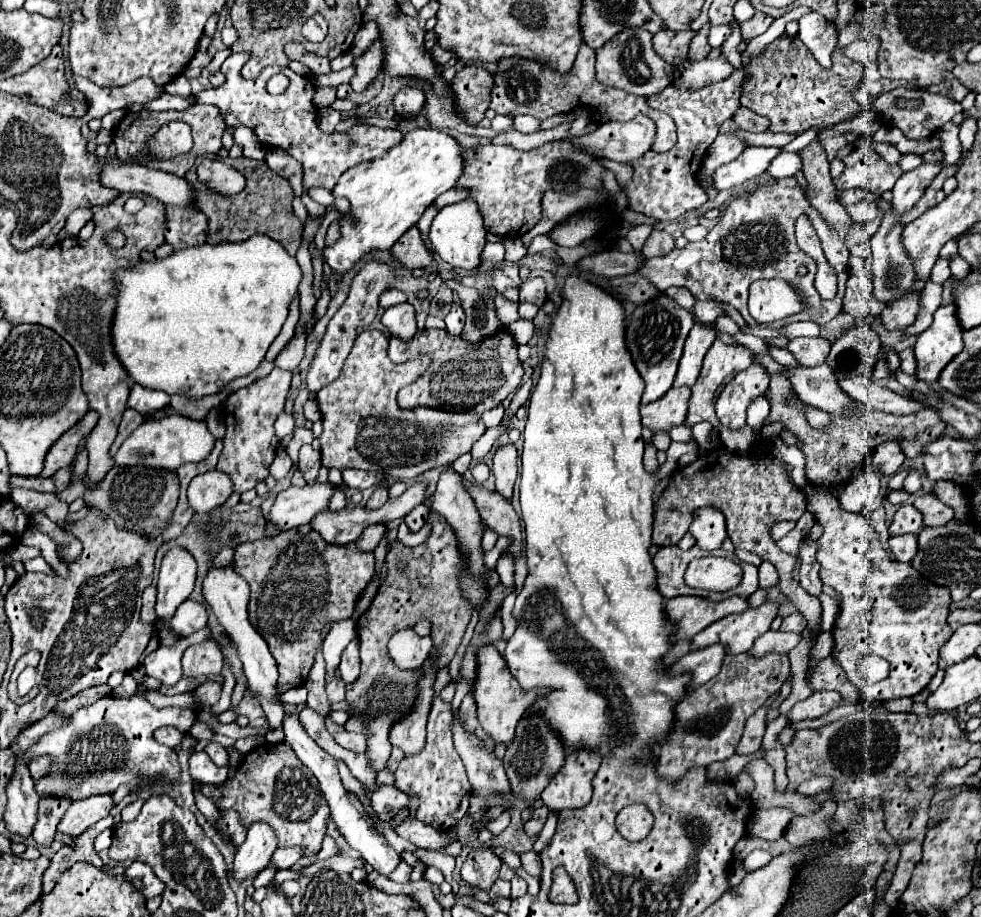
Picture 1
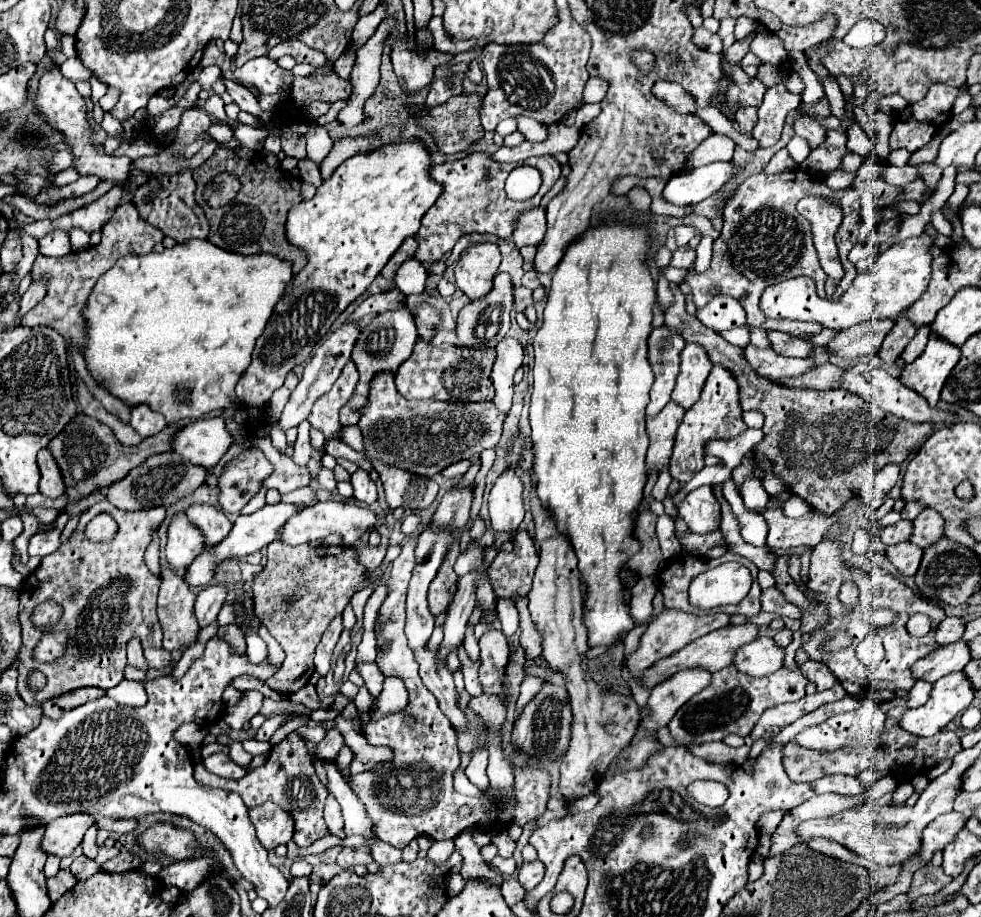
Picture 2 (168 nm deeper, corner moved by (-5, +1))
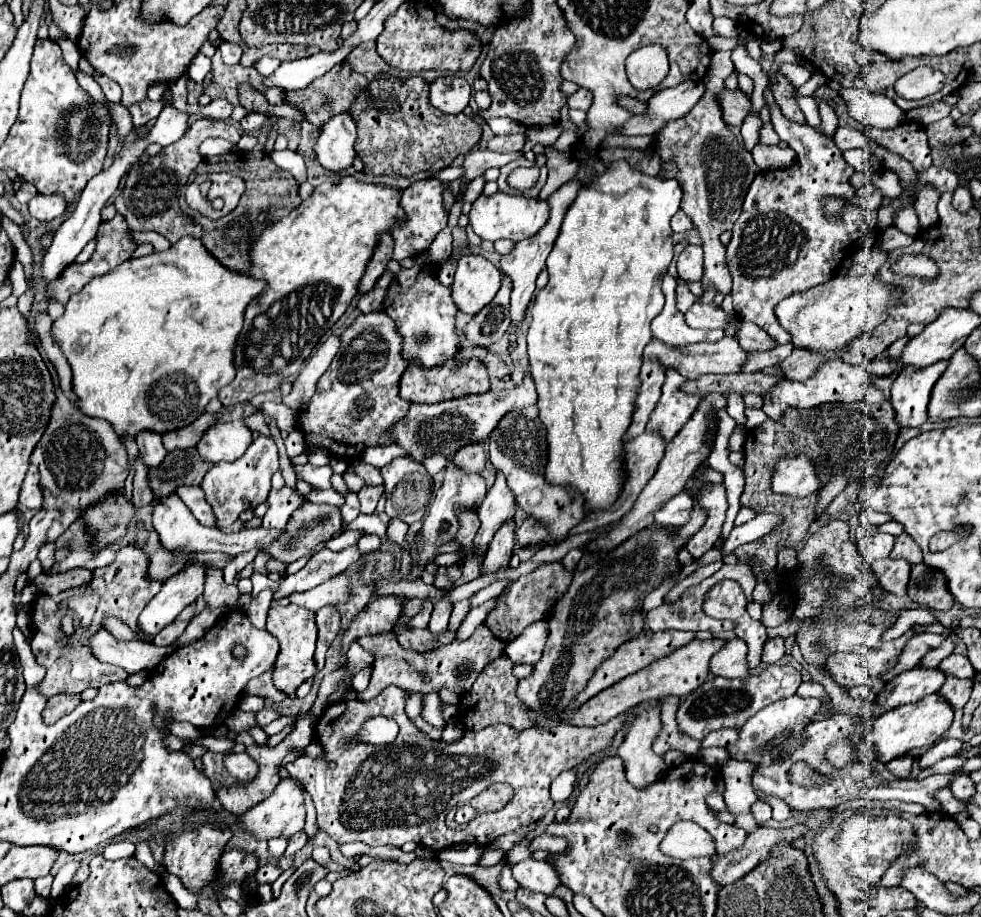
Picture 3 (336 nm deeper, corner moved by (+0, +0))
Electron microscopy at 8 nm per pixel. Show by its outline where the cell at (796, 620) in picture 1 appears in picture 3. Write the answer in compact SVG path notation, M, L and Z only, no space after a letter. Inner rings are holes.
M771 637L765 641L763 647L763 663L777 663L781 657L785 655L785 645L783 645L783 637Z

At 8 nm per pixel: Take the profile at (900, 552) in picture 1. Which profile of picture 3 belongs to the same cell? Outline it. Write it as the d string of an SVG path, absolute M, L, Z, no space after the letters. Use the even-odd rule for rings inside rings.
M885 557L885 559L873 561L871 569L873 569L879 585L885 591L891 591L895 595L905 595L907 581L909 581L909 571L911 571L911 565L905 563L905 559Z

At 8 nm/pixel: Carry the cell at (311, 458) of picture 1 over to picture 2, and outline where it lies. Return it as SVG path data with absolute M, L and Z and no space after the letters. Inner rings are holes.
M322 468L316 478L318 478L318 482L320 482L322 488L326 488L326 490L334 490L336 488L336 478L334 478L334 472L332 470Z

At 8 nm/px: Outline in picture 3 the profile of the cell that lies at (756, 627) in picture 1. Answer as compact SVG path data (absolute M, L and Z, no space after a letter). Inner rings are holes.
M693 639L691 643L683 645L681 649L673 651L671 655L667 657L661 657L657 661L653 661L649 667L643 667L641 671L625 677L623 681L615 683L613 687L601 691L599 695L595 695L593 699L589 699L589 703L585 703L579 713L571 719L571 725L601 725L601 723L607 723L609 719L617 717L619 713L625 713L627 709L639 705L639 703L645 703L645 701L661 701L663 697L667 695L675 695L675 697L683 697L691 691L695 691L699 685L705 683L707 675L709 675L709 661L711 657L725 645L727 641L725 639L707 639L707 641L701 641L701 639Z

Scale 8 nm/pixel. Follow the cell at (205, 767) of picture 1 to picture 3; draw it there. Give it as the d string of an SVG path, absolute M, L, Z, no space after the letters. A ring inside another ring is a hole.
M227 753L223 755L223 765L231 777L249 781L257 775L257 763L247 753Z

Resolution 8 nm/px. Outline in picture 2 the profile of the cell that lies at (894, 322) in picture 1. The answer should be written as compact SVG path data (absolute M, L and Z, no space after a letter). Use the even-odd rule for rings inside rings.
M894 320L890 322L864 322L850 330L838 332L828 344L828 354L838 354L840 358L860 358L866 354L878 354L882 340L894 326Z

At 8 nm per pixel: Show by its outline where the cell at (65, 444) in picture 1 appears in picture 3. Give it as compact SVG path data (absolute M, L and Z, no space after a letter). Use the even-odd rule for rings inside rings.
M35 465L29 467L27 477L23 481L23 489L21 489L21 497L19 503L29 507L29 509L39 509L43 503L43 495L41 495L41 477Z

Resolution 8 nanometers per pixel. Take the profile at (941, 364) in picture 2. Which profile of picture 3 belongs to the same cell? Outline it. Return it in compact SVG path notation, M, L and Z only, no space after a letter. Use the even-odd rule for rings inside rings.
M933 363L925 371L901 371L891 387L891 405L903 427L919 427L927 421L927 405L933 385L949 363Z

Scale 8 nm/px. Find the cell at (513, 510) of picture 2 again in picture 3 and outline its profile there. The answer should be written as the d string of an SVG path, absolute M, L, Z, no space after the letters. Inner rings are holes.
M515 521L503 523L501 529L497 531L497 535L493 537L489 551L485 555L485 567L483 573L491 573L503 565L509 565L511 559L511 551L513 551L513 541L515 541Z

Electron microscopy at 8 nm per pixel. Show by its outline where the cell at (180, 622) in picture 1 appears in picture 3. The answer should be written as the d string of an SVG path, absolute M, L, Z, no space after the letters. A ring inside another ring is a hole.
M211 567L207 571L205 591L203 591L207 609L219 609L223 605L233 605L237 601L237 597L239 597L239 591L237 591L235 583L227 585L223 579L223 571L217 567Z

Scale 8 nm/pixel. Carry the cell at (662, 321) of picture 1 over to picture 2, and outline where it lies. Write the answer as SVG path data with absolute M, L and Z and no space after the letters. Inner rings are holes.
M660 326L652 330L648 346L650 346L650 364L656 380L650 390L650 404L646 408L646 418L654 418L670 402L674 378L678 376L680 352L686 346L686 342L682 342L682 338L670 334L670 330Z

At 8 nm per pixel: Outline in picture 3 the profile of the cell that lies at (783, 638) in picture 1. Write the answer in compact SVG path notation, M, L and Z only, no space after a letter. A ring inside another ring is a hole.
M731 639L721 651L717 651L709 665L713 675L721 677L749 677L751 669L747 665L747 647L743 639Z

